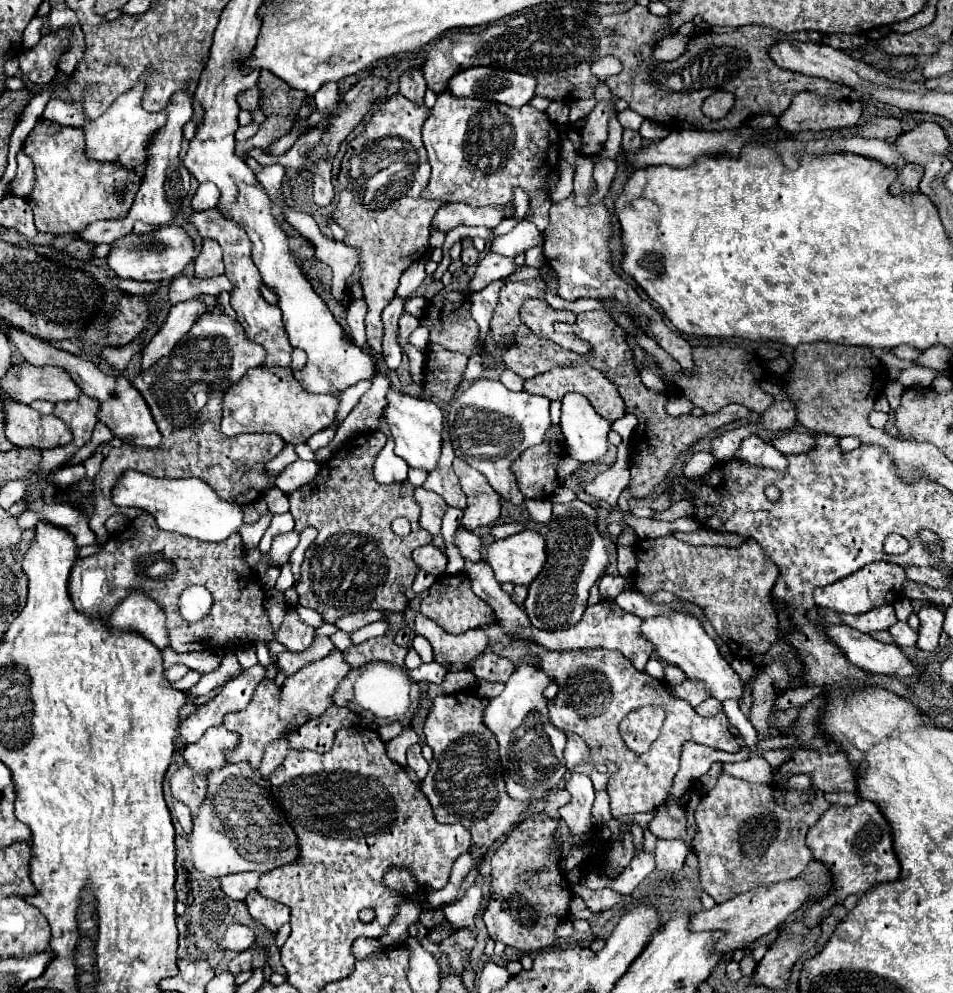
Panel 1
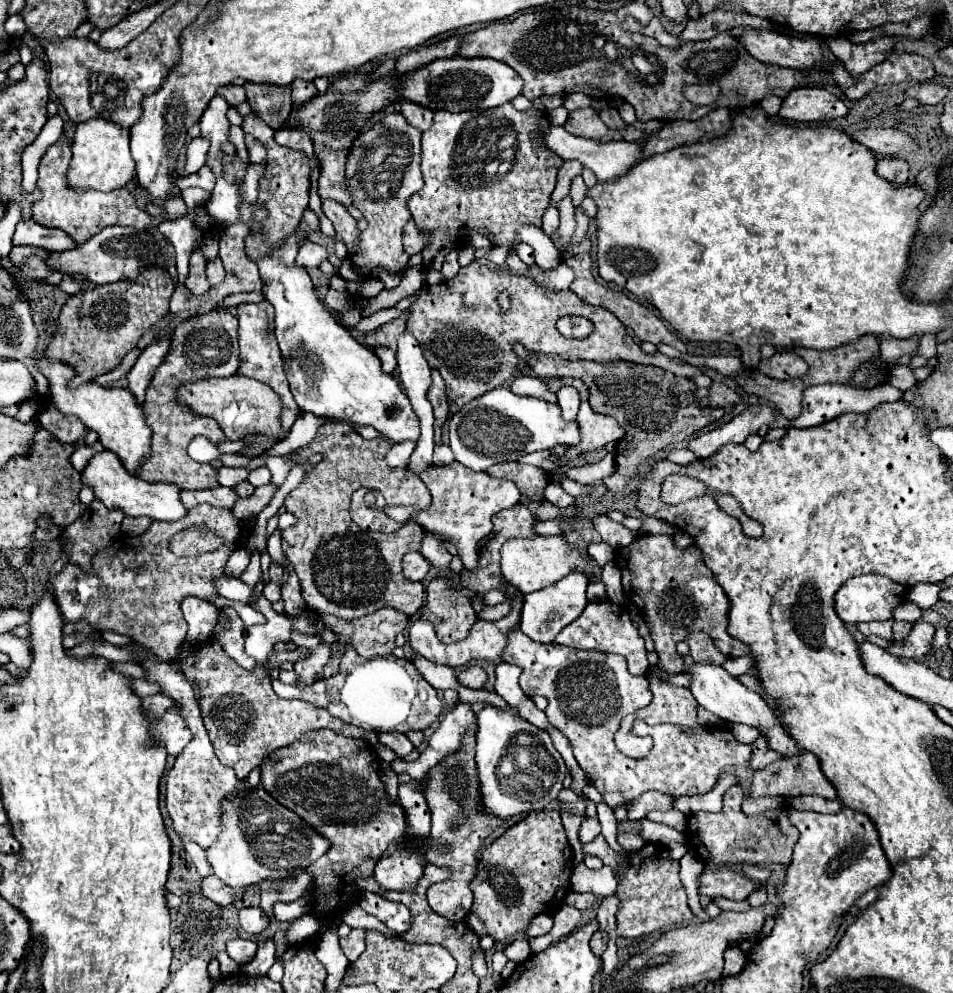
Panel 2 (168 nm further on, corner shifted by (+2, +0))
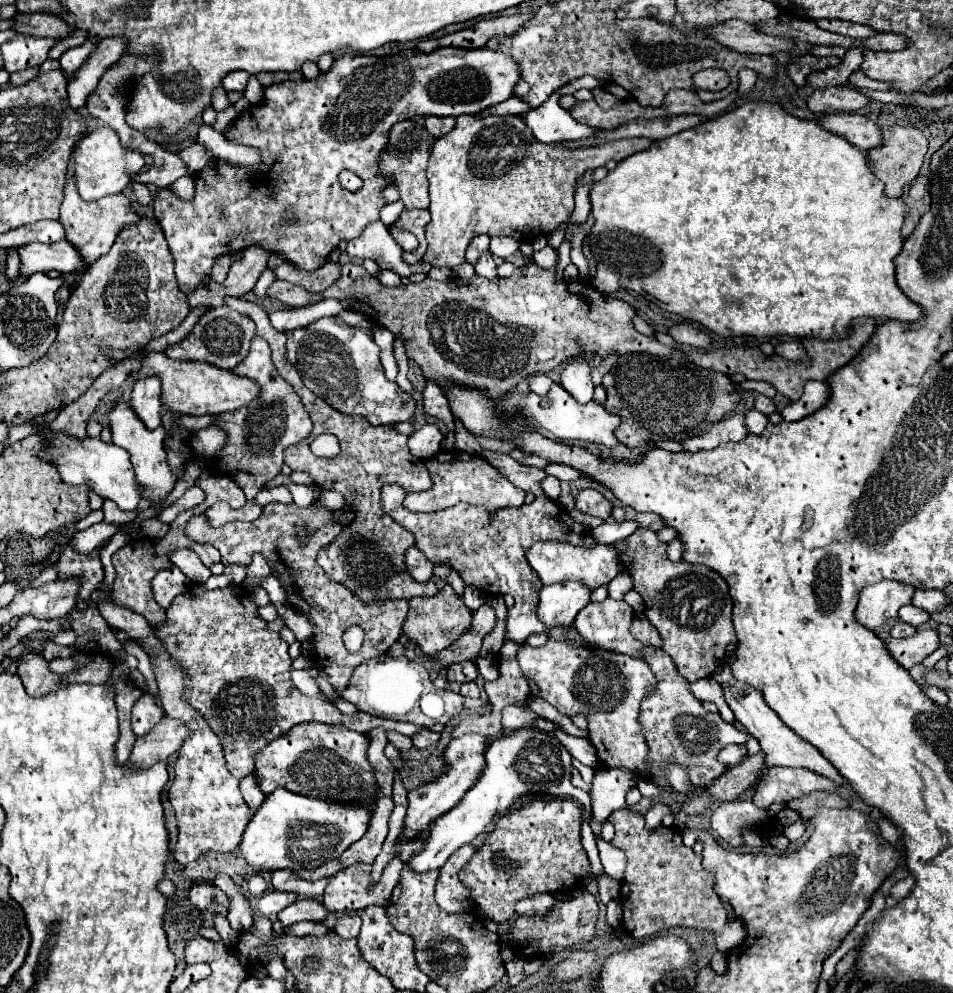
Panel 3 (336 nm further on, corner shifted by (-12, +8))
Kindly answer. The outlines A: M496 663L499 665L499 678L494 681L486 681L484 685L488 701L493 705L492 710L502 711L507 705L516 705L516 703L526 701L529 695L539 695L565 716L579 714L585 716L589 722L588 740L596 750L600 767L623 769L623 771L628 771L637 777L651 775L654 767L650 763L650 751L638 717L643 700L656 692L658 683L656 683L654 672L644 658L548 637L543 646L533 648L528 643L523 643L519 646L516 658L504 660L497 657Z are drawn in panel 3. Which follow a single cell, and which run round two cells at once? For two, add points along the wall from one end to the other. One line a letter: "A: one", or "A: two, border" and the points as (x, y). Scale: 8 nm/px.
A: two, border (516, 658), (518, 668), (525, 678), (531, 694)

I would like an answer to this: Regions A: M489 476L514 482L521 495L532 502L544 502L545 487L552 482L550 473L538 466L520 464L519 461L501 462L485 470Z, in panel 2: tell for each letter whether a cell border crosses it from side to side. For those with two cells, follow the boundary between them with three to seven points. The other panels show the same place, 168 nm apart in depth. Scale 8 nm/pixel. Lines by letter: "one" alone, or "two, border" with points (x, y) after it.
A: one

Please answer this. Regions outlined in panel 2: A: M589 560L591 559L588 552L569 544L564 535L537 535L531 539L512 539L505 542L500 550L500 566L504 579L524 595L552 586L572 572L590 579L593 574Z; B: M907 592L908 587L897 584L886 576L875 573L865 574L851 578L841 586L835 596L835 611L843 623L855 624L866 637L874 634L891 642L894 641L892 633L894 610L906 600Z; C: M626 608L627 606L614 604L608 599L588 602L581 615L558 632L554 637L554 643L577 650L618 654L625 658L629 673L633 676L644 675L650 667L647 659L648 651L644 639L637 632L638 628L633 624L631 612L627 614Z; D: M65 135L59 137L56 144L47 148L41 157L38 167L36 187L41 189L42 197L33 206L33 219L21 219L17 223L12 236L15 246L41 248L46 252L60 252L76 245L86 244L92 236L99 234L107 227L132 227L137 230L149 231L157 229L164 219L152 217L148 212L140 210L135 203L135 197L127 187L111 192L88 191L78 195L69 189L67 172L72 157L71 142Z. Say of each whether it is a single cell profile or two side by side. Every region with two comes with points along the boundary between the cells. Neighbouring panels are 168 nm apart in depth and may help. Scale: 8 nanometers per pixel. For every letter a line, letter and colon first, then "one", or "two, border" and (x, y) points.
A: one
B: two, border (892, 619), (861, 621), (855, 624)
C: one
D: two, border (31, 219), (48, 227), (61, 229), (75, 245)

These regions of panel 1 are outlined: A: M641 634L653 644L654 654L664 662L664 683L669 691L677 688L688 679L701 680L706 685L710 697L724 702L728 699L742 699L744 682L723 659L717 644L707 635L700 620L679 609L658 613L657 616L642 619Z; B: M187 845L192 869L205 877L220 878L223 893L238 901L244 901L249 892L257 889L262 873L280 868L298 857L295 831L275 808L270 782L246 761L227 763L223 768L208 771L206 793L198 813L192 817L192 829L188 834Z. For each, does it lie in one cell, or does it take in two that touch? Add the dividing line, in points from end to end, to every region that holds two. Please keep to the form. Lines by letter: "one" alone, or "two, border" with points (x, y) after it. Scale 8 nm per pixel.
A: two, border (664, 663), (677, 666), (688, 678)
B: two, border (261, 873), (248, 870), (219, 877)

